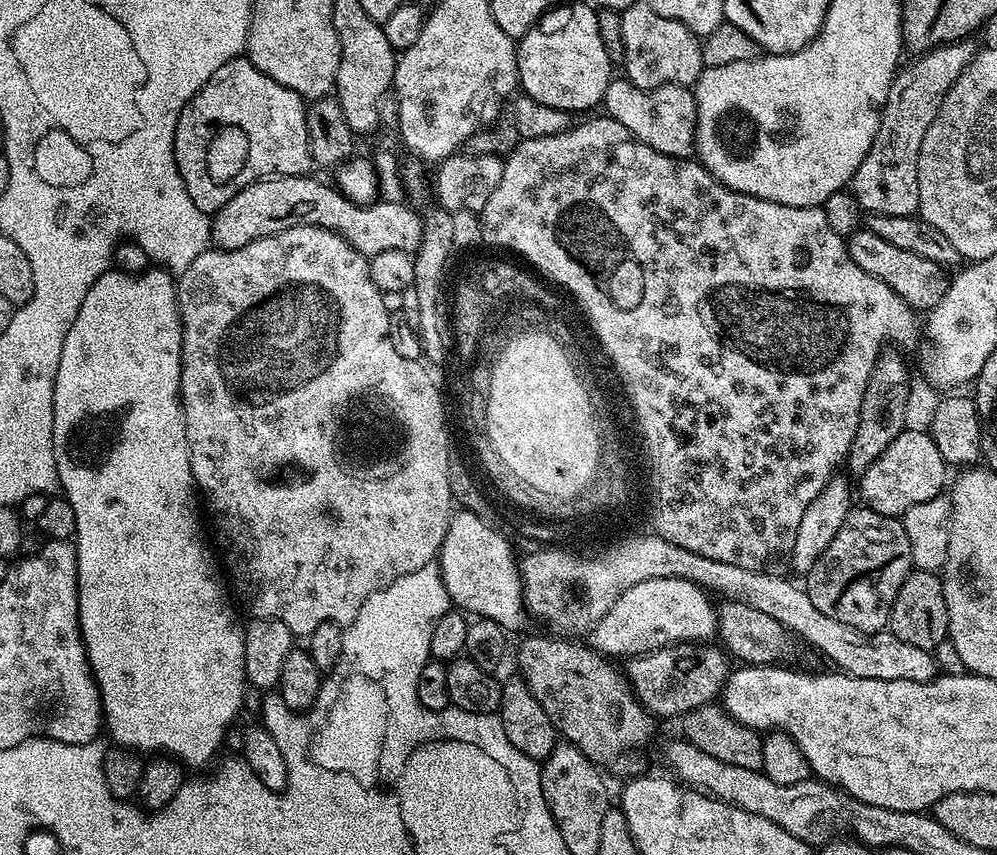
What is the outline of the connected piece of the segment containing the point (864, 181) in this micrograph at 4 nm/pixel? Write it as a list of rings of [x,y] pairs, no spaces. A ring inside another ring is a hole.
[[[965,38],[963,40],[954,40],[947,44],[939,44],[937,48],[931,48],[928,52],[917,55],[913,64],[905,63],[903,67],[897,71],[896,76],[892,79],[892,85],[888,91],[888,97],[884,103],[884,107],[880,109],[880,125],[874,134],[874,142],[870,142],[870,150],[866,150],[866,158],[862,158],[862,166],[858,166],[858,170],[852,176],[852,183],[850,191],[856,197],[861,209],[865,213],[873,216],[888,216],[888,215],[902,215],[914,216],[920,211],[920,199],[918,198],[918,150],[922,150],[922,138],[926,138],[926,130],[930,130],[930,122],[934,122],[934,118],[938,118],[938,110],[942,106],[942,102],[946,98],[946,94],[950,90],[950,86],[954,86],[954,82],[958,82],[958,78],[962,74],[962,70],[966,70],[966,66],[972,59],[975,58],[978,51],[977,45],[972,45],[971,39]]]

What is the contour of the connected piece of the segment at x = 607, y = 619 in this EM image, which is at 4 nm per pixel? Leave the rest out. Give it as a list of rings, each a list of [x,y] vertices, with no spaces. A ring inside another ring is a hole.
[[[654,578],[630,586],[630,590],[618,597],[612,609],[592,629],[590,644],[609,658],[631,658],[670,644],[708,642],[716,635],[717,605],[709,593],[678,578]]]

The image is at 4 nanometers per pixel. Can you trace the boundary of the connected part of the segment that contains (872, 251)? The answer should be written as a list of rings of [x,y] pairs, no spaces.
[[[867,230],[855,232],[847,237],[846,243],[850,258],[854,258],[854,262],[866,270],[866,274],[886,282],[886,286],[890,286],[890,290],[894,290],[894,294],[898,294],[898,298],[902,298],[911,308],[931,310],[946,294],[950,276],[944,273],[947,272],[945,265],[932,262],[922,254],[910,254],[910,250],[898,250],[898,247]]]

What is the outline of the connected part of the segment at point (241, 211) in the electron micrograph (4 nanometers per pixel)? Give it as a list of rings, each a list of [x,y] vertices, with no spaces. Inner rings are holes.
[[[312,174],[269,176],[246,185],[214,213],[211,217],[211,243],[220,250],[241,248],[299,224],[316,224],[319,228],[339,232],[369,258],[382,254],[382,250],[415,253],[424,239],[426,224],[420,221],[414,209],[406,205],[381,198],[374,204],[356,204],[339,187],[320,186]]]

